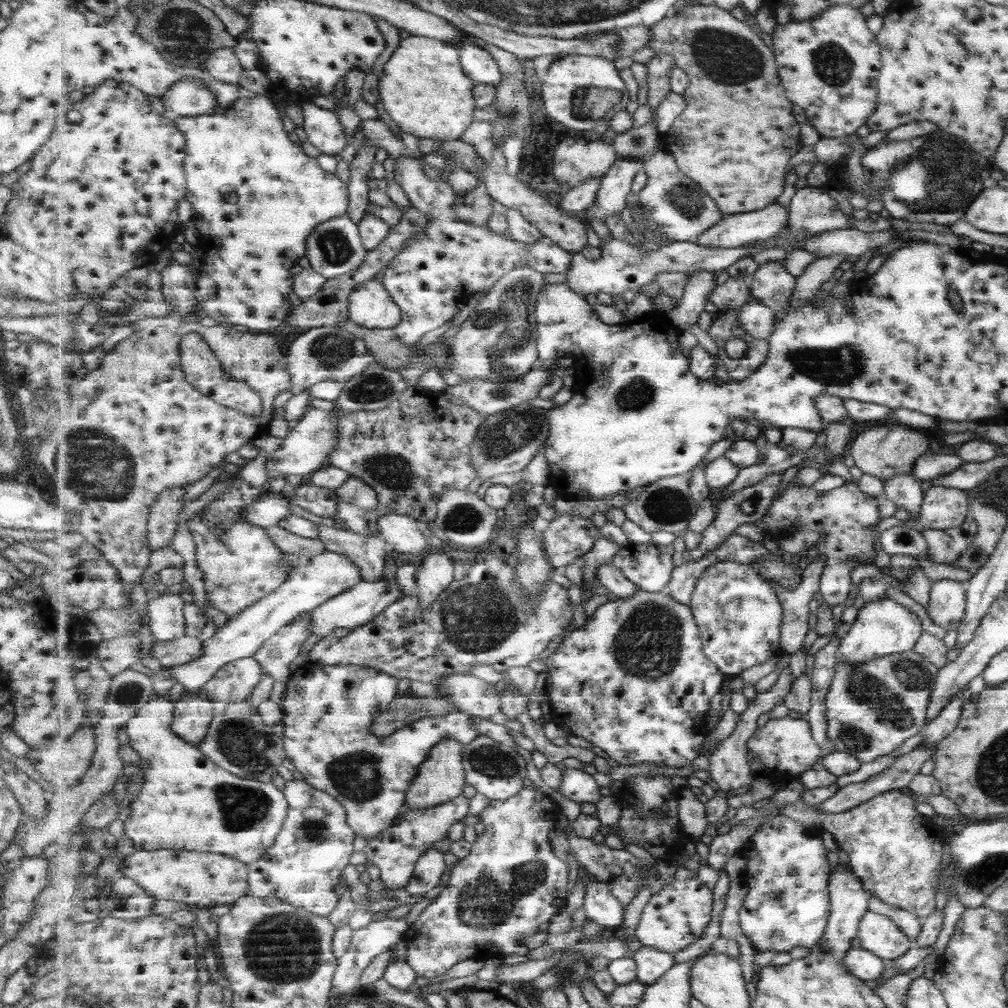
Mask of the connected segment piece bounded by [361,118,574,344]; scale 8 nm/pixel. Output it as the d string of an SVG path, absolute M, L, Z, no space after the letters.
M378 118L365 120L362 122L361 132L371 143L381 147L383 155L389 155L391 159L395 159L396 165L393 172L395 181L406 193L410 204L419 208L419 211L425 211L429 215L429 221L431 221L429 226L425 228L425 232L419 233L414 239L409 239L404 244L401 254L394 258L394 261L382 274L382 283L402 310L402 321L394 328L394 331L405 344L416 344L421 340L421 336L425 336L427 332L437 330L443 324L450 322L453 315L458 312L457 302L464 304L469 297L475 294L488 293L501 277L504 277L515 267L529 265L543 274L561 274L568 271L574 253L561 248L547 236L543 235L542 239L535 244L517 242L513 238L507 239L502 234L495 233L489 227L475 226L475 224L469 224L463 218L459 218L459 214L453 210L454 204L456 204L456 190L446 180L429 178L425 174L421 162L415 160L407 152L405 142L399 140L385 122L381 122Z

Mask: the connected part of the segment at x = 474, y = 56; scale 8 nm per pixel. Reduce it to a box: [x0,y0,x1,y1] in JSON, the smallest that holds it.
[461,41,501,84]

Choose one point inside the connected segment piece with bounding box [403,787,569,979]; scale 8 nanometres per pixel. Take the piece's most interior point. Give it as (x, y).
(512, 881)

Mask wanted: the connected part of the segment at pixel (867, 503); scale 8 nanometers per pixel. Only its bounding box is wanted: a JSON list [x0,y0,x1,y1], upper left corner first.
[763,479,879,607]

